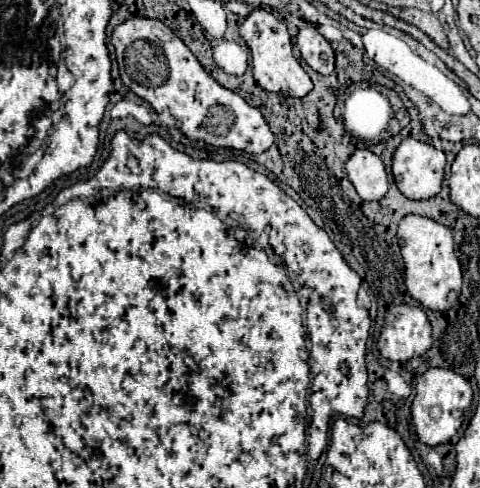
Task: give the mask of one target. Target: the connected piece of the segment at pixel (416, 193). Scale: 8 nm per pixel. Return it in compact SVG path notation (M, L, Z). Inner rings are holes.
M412 137L402 139L392 155L394 183L408 199L430 199L440 193L446 155Z

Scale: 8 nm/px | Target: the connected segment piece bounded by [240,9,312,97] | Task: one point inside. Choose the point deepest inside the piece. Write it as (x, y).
(276, 69)

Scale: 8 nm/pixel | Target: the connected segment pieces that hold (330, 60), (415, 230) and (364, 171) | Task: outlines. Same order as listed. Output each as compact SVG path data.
M302 27L298 31L296 47L300 49L302 59L314 71L322 75L330 75L334 71L334 51L330 43L314 27Z
M406 215L398 225L398 243L402 249L402 259L406 265L406 289L408 293L422 303L422 307L432 311L448 311L450 295L460 295L462 287L462 269L454 253L452 231L428 217Z
M356 149L346 161L346 173L364 201L380 201L388 191L388 177L380 157L368 149Z

